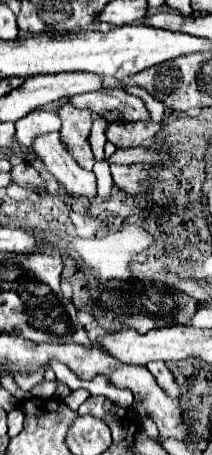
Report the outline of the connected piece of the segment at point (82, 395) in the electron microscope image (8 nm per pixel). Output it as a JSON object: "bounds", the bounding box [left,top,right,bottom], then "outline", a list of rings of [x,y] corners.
{"bounds":[63,389,89,409],"outline":[[[77,389],[77,391],[71,391],[63,401],[65,401],[65,405],[67,405],[69,409],[79,409],[79,405],[81,405],[83,401],[87,401],[87,397],[89,397],[89,391]]]}

